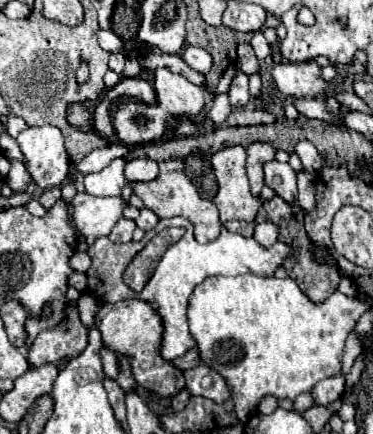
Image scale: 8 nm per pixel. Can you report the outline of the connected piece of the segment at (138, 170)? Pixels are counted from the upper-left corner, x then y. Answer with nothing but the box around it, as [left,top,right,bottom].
[125,157,159,181]

